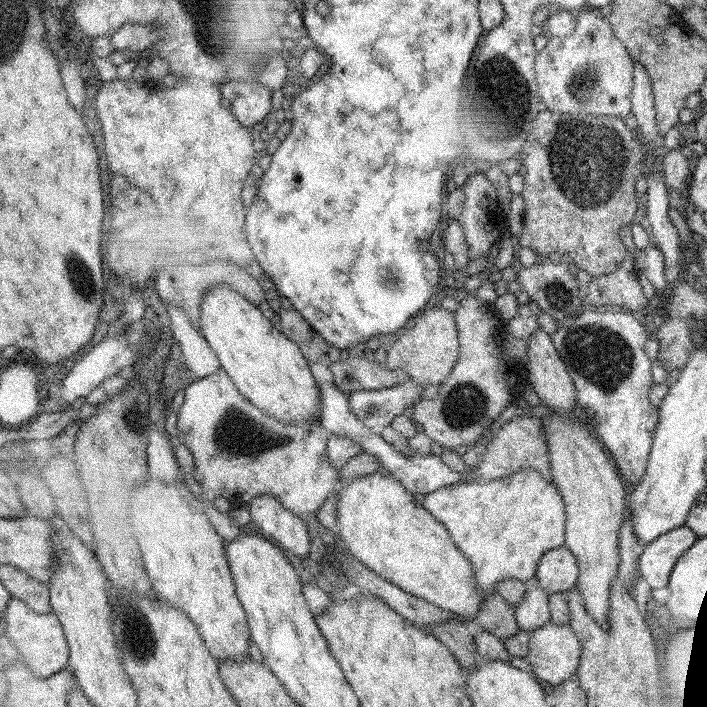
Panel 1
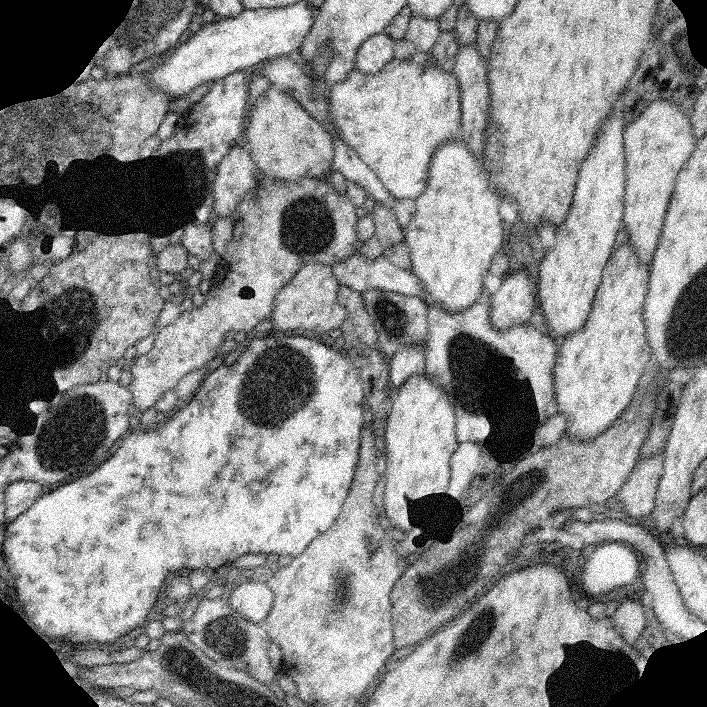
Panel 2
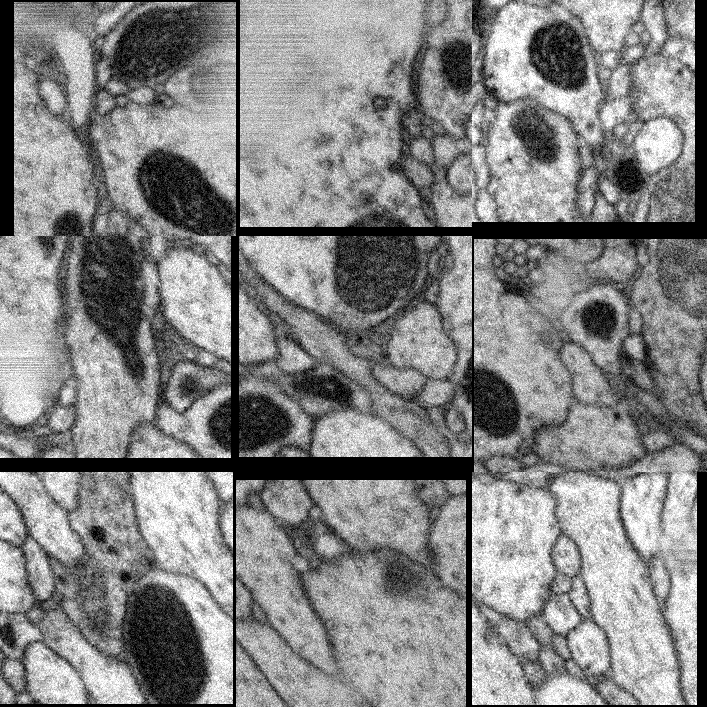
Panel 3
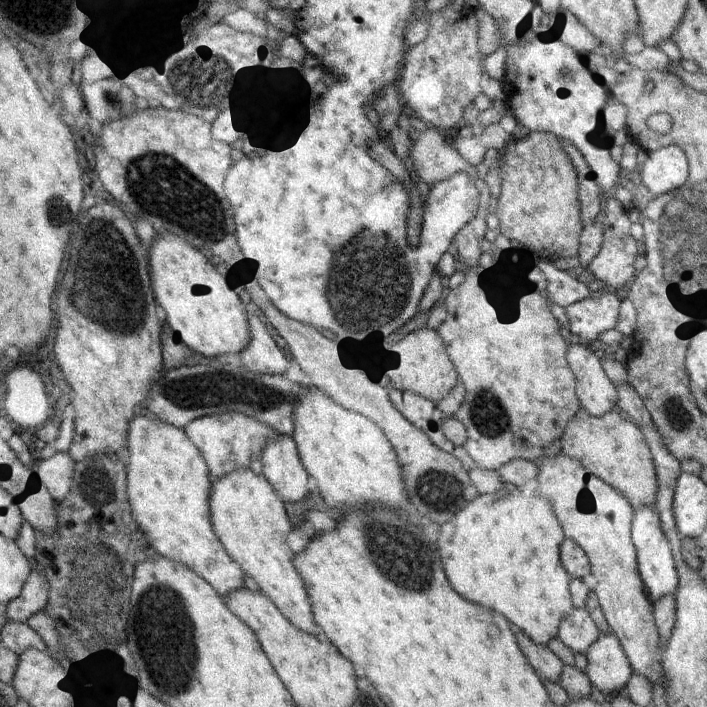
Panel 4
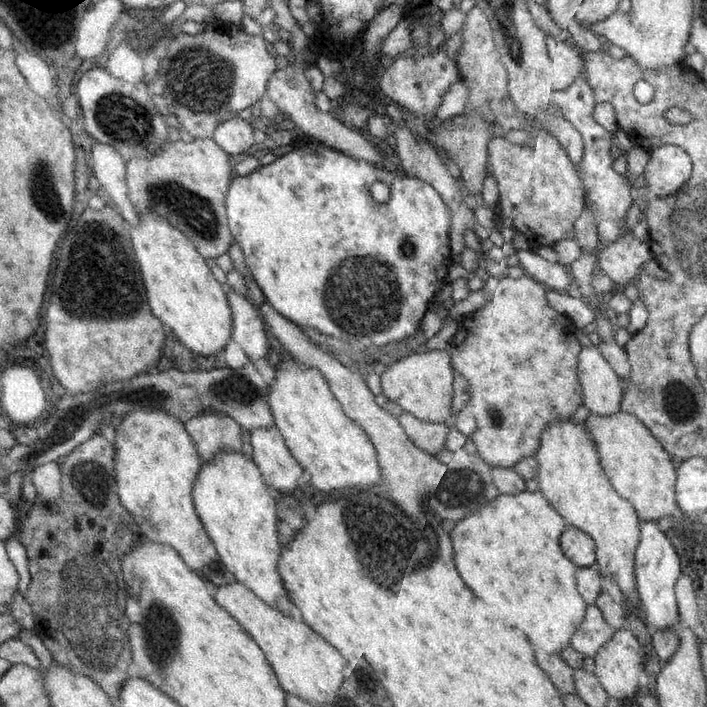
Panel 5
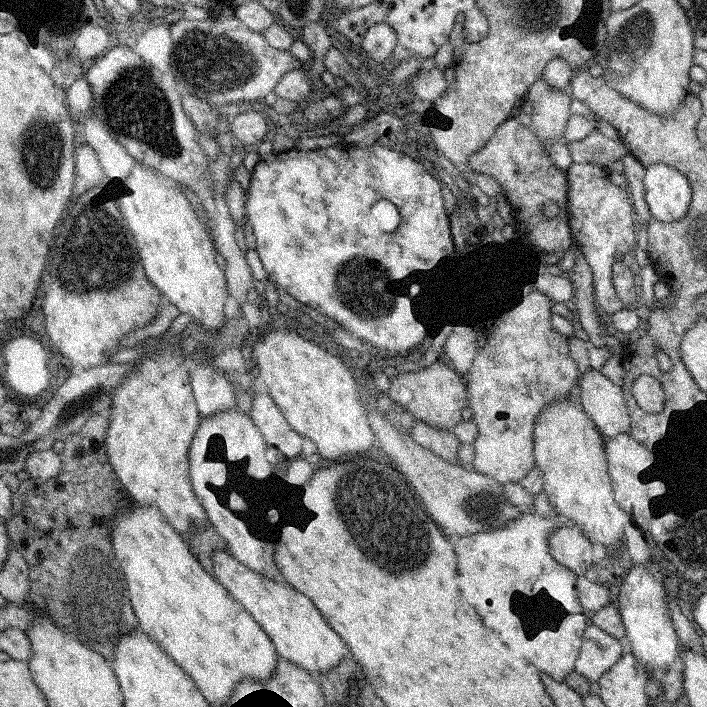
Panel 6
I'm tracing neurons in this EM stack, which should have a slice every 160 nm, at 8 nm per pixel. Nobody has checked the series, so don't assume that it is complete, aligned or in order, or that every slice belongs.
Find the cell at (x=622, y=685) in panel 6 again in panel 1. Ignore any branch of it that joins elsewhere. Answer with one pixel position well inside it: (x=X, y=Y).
(x=555, y=653)

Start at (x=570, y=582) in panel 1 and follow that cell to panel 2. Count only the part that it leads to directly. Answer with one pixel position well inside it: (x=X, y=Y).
(x=373, y=53)

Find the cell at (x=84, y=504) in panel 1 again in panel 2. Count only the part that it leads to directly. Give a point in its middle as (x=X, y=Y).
(x=637, y=496)

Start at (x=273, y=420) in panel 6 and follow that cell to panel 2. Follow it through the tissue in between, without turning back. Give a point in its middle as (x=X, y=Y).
(x=511, y=306)

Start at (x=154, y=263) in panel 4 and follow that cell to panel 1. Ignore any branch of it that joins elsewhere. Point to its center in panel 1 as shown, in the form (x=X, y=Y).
(x=270, y=371)

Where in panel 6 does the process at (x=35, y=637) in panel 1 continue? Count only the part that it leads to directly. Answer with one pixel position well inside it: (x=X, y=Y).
(x=10, y=687)

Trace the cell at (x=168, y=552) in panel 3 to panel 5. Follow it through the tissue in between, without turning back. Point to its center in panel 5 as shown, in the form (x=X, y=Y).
(x=156, y=459)

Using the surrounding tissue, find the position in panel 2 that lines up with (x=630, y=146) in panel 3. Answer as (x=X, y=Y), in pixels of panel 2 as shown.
(x=26, y=240)

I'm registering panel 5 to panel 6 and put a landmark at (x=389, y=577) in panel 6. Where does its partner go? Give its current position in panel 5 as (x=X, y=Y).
(x=385, y=587)

